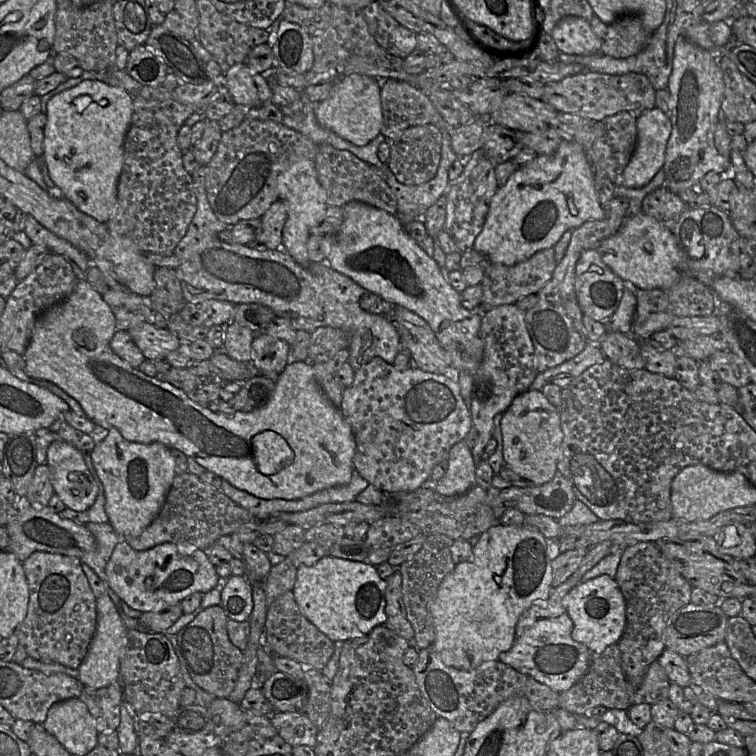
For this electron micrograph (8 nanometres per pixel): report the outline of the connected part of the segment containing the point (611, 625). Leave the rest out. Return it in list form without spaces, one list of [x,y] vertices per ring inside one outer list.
[[[600,575],[587,581],[581,581],[563,599],[569,617],[573,621],[572,638],[588,647],[592,655],[599,655],[606,647],[617,644],[626,627],[626,601],[614,578]]]

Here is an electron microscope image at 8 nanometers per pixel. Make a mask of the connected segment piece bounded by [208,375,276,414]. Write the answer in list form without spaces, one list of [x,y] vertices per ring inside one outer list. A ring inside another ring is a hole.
[[[263,375],[253,376],[241,382],[239,392],[229,401],[211,401],[209,410],[217,413],[234,414],[250,412],[265,406],[275,391],[275,380]]]

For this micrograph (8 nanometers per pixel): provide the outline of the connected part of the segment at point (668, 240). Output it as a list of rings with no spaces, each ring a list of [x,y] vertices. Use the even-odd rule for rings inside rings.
[[[640,211],[629,215],[621,227],[611,236],[603,239],[597,245],[602,261],[623,281],[629,281],[638,289],[662,289],[667,291],[676,283],[682,273],[688,273],[685,268],[685,257],[680,250],[675,235],[651,215]]]

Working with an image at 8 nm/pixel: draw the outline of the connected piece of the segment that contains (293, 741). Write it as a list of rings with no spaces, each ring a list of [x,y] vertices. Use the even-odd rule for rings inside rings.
[[[279,712],[270,716],[270,721],[279,735],[292,747],[316,746],[319,729],[303,712]]]

